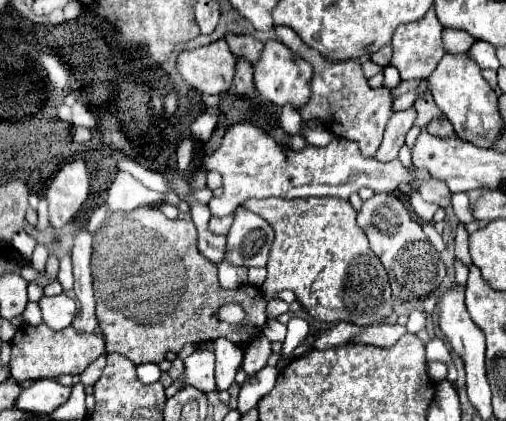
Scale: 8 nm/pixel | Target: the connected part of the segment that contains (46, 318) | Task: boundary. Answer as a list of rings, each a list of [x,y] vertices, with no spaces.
[[[59,294],[53,298],[43,296],[39,306],[43,312],[43,322],[53,330],[63,330],[71,326],[73,318],[77,316],[77,302],[65,294]]]

